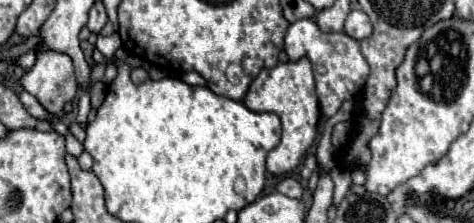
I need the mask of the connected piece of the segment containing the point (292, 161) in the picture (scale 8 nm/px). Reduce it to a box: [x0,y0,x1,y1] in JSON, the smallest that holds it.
[244,57,320,175]

